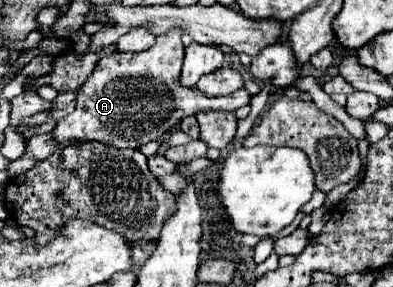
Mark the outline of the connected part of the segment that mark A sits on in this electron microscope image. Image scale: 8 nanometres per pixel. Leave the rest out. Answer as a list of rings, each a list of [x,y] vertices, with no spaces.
[[[171,29],[169,33],[163,33],[157,37],[157,43],[145,51],[145,53],[113,53],[111,57],[105,57],[93,75],[87,79],[87,83],[79,89],[77,93],[77,109],[69,115],[57,121],[53,129],[53,141],[63,147],[71,147],[77,143],[87,143],[87,141],[99,141],[111,147],[119,149],[139,149],[143,143],[149,141],[161,141],[167,131],[171,131],[183,117],[187,115],[197,115],[201,111],[235,111],[243,105],[249,105],[251,95],[245,89],[239,89],[237,93],[225,95],[225,97],[205,97],[199,89],[187,89],[181,87],[179,83],[179,71],[183,65],[183,55],[185,47],[181,41],[183,29]]]

